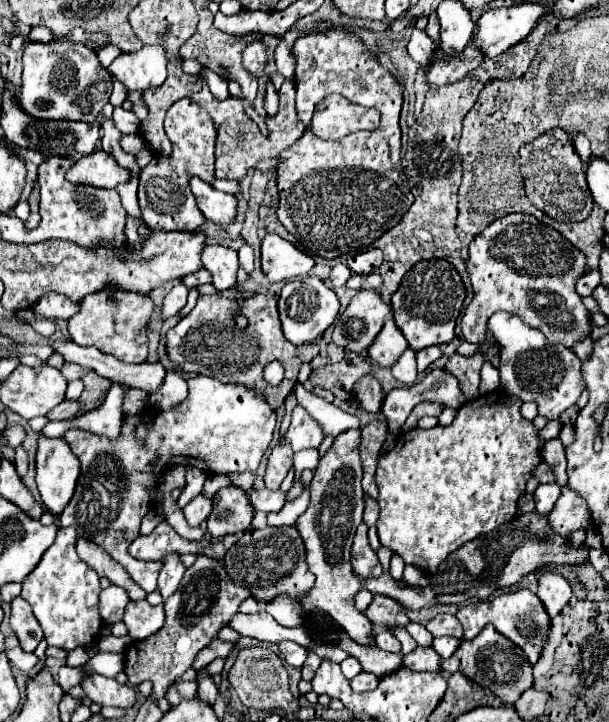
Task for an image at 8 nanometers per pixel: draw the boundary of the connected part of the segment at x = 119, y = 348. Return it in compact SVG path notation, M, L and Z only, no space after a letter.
M103 290L89 294L81 302L81 310L69 320L71 340L79 346L93 346L127 364L141 364L147 360L147 320L153 312L153 302L145 294L123 290Z

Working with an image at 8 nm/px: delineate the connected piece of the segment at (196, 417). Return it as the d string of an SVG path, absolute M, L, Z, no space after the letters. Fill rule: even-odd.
M195 376L189 378L189 396L187 400L173 408L173 410L163 410L153 416L153 426L145 428L147 420L151 418L149 414L141 416L131 416L123 420L121 434L119 438L101 438L85 430L67 430L63 438L71 446L73 454L81 460L81 476L75 488L75 494L63 514L59 516L59 526L75 526L79 538L87 538L101 546L115 562L123 564L127 574L133 576L141 588L147 592L153 592L157 588L157 576L161 572L161 562L143 562L137 560L129 554L129 542L139 536L139 524L141 518L151 510L151 500L149 500L149 490L157 486L157 480L161 472L173 464L183 464L183 466L197 466L207 474L221 474L221 472L255 472L263 452L267 450L273 430L275 430L275 412L267 406L263 398L257 398L251 390L247 390L241 384L223 384L215 378L209 376Z

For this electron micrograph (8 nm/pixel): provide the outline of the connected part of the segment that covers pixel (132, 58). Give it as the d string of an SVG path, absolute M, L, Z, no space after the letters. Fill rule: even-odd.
M143 46L141 50L137 52L131 52L131 54L119 54L109 70L125 84L127 90L145 90L149 86L161 86L167 78L167 60L165 60L165 52L161 46Z

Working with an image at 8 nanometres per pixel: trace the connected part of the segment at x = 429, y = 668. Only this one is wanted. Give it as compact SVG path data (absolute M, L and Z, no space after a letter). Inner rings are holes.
M417 646L411 654L403 656L403 666L415 672L441 672L441 656L433 648Z

